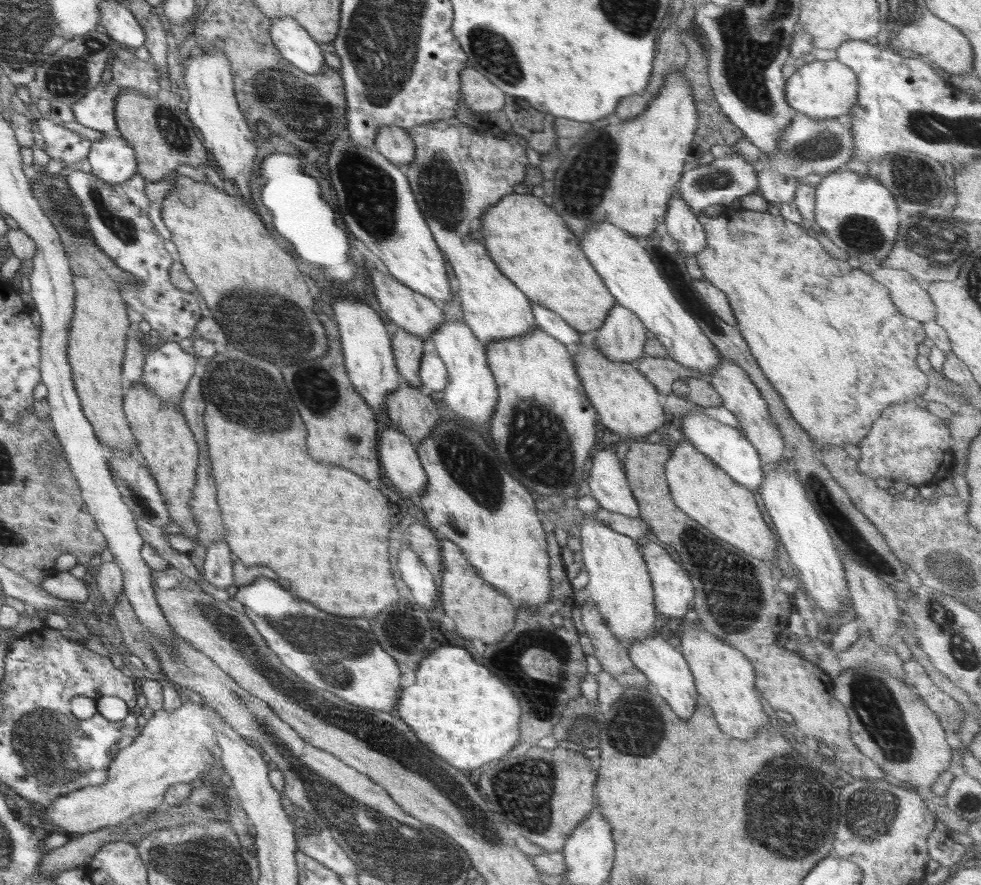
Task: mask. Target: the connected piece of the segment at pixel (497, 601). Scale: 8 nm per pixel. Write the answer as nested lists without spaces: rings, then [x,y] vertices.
[[[448,539],[443,540],[444,542],[440,542],[445,568],[441,579],[442,602],[446,614],[456,622],[456,632],[464,638],[480,638],[486,644],[500,642],[515,627],[514,610],[517,611],[517,608],[512,606],[509,598],[502,596],[493,584],[487,583],[477,570],[470,566],[457,544]]]

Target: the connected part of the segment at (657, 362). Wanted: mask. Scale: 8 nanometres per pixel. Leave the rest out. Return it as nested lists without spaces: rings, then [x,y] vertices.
[[[643,355],[633,365],[656,387],[661,396],[672,393],[673,384],[681,378],[705,377],[695,368],[686,368],[670,358]]]

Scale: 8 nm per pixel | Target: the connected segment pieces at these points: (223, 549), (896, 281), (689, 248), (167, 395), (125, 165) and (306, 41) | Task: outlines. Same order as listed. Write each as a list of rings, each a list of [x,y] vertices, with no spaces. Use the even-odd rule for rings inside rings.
[[[219,538],[207,547],[206,557],[203,564],[203,578],[212,586],[225,590],[233,584],[233,564],[229,544],[224,538]]]
[[[876,267],[876,272],[872,272],[870,276],[890,290],[892,302],[902,314],[921,323],[935,320],[937,308],[921,284],[909,272],[892,268],[878,270]]]
[[[675,193],[668,203],[666,218],[666,232],[676,239],[678,253],[696,256],[706,246],[706,232],[692,209],[682,200],[680,194]]]
[[[164,340],[159,342],[158,349],[145,356],[141,382],[148,385],[163,401],[175,405],[181,404],[184,392],[187,390],[189,378],[192,378],[196,365],[200,361],[202,360],[197,356],[186,353],[178,342]]]
[[[104,134],[100,140],[91,144],[88,162],[92,167],[92,175],[102,178],[102,181],[110,185],[127,183],[132,176],[138,174],[138,162],[135,160],[135,147],[122,136],[115,134]]]
[[[293,16],[272,20],[269,33],[278,52],[296,68],[306,74],[316,74],[324,66],[325,58],[320,44]]]

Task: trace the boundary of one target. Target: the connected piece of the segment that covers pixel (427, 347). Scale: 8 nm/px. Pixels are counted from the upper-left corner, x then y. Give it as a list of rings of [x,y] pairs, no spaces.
[[[430,338],[423,341],[423,355],[419,368],[419,379],[425,393],[444,390],[448,384],[448,373],[444,361]]]

